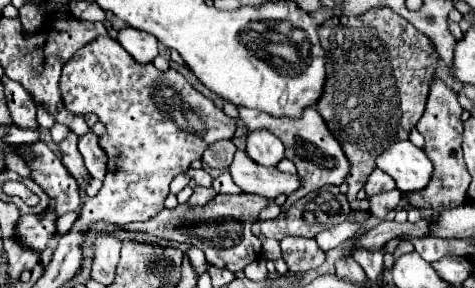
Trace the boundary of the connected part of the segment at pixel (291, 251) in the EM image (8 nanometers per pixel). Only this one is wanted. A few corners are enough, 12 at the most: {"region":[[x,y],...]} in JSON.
{"region":[[285,236],[283,260],[293,272],[325,260],[313,238]]}

